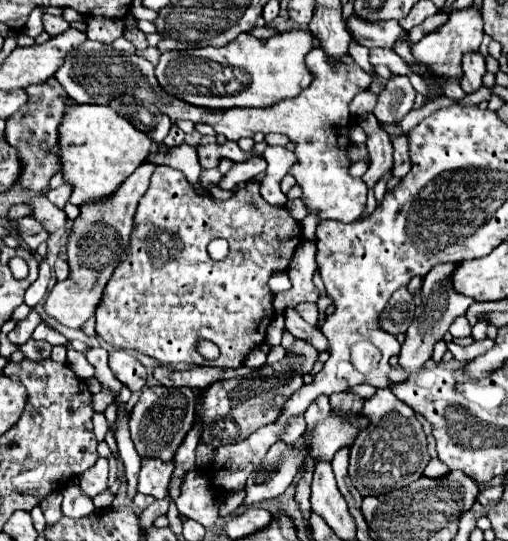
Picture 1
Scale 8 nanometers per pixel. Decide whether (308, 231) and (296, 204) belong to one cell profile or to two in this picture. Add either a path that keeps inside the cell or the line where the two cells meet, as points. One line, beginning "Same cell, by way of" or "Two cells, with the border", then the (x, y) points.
Two cells, with the border (300, 223), (310, 212)

